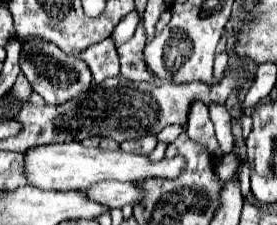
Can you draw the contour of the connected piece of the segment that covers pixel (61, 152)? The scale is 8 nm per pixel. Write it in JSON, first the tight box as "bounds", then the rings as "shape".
{"bounds":[25,143,185,191],"shape":[[[53,143],[53,145],[37,145],[29,149],[25,155],[25,177],[29,185],[39,189],[53,191],[79,191],[89,187],[91,183],[117,179],[117,181],[141,181],[149,177],[177,177],[181,173],[181,165],[185,159],[179,155],[173,159],[161,159],[159,163],[151,163],[149,157],[125,153],[125,151],[103,151],[99,147],[83,147],[81,143]]]}

